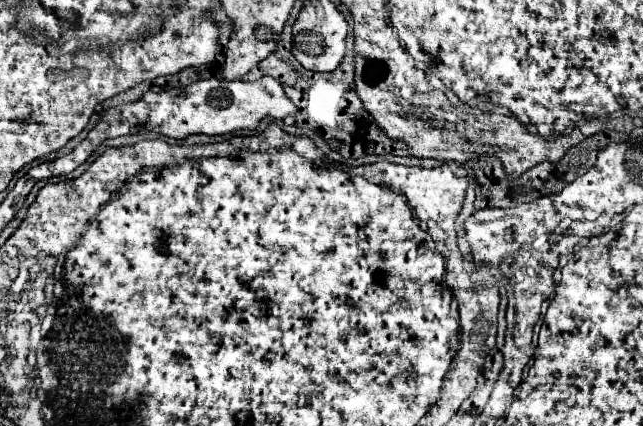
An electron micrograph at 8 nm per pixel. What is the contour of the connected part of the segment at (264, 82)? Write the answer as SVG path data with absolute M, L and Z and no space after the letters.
M212 77L212 79L196 81L188 87L166 89L160 93L148 91L138 101L106 109L98 125L88 133L88 137L76 149L52 161L52 175L72 173L96 151L96 147L102 141L110 137L120 137L120 135L140 133L140 131L156 131L160 135L168 135L176 139L182 139L192 133L224 135L224 133L234 133L240 129L256 129L258 121L268 115L272 119L284 119L288 115L294 115L296 111L298 107L284 93L282 83L276 81L274 77L262 77L258 81L226 81L226 79L218 81Z

